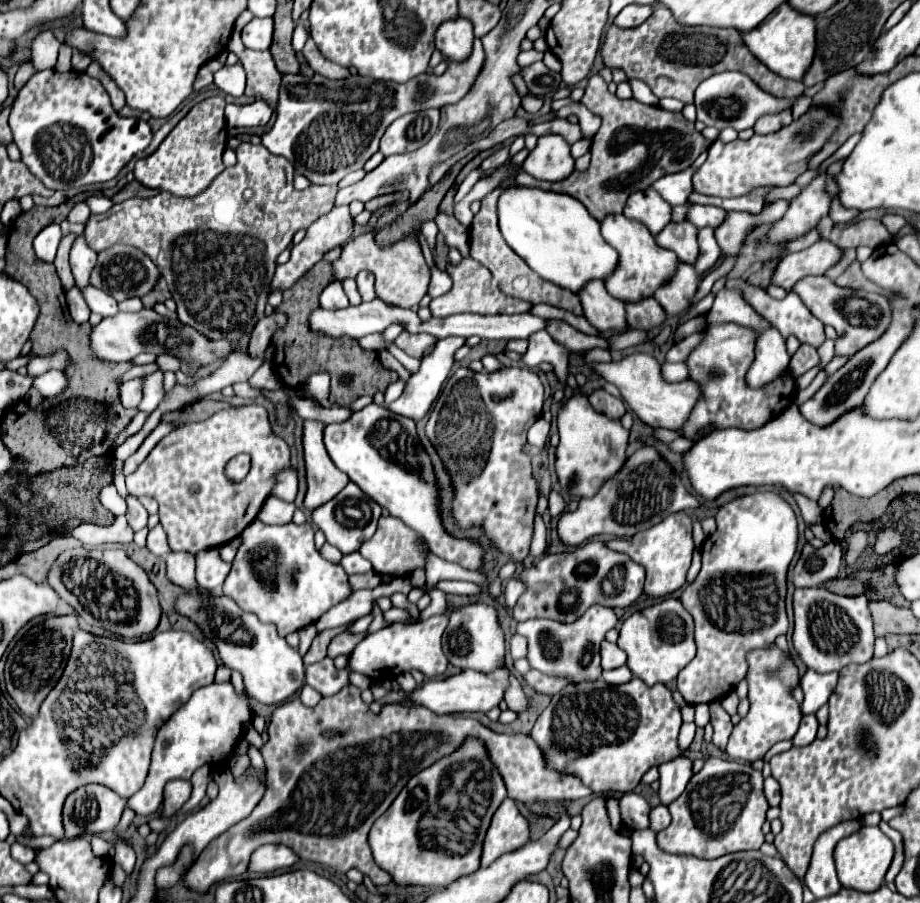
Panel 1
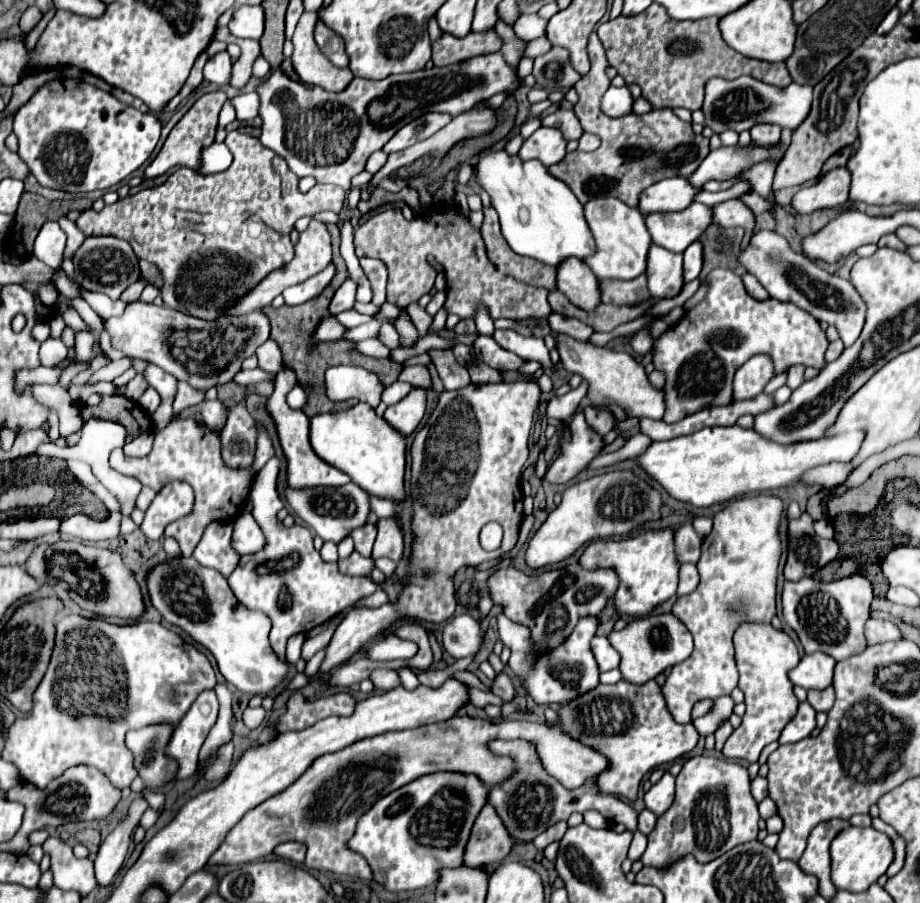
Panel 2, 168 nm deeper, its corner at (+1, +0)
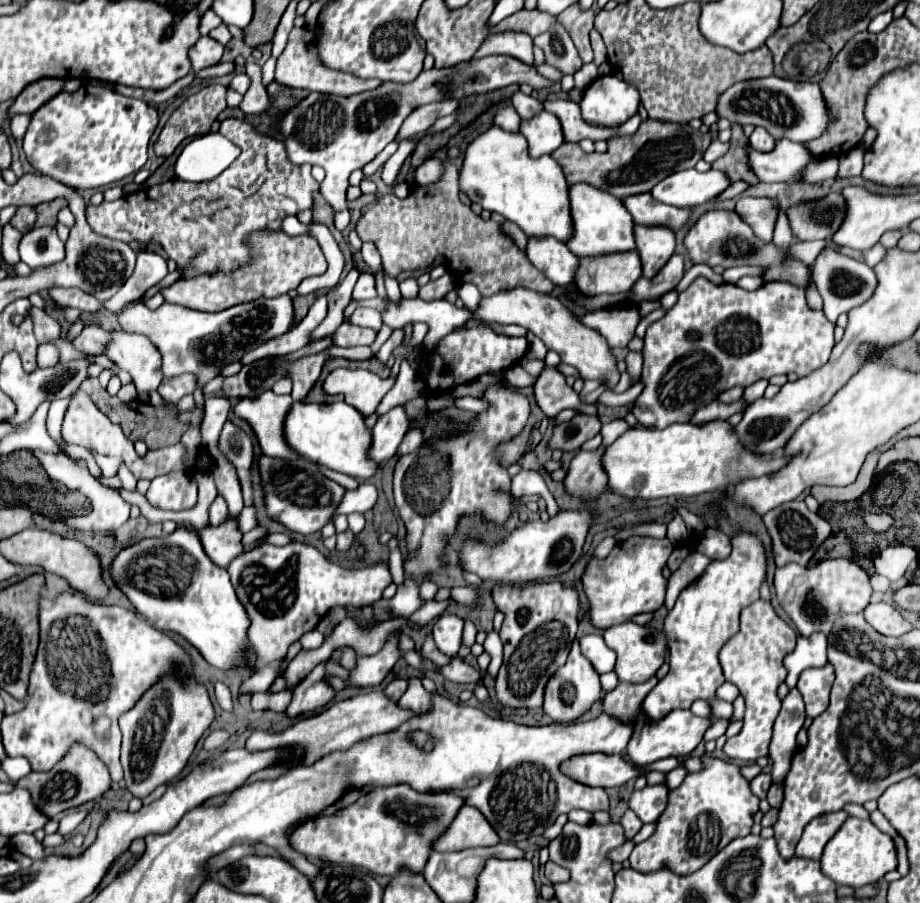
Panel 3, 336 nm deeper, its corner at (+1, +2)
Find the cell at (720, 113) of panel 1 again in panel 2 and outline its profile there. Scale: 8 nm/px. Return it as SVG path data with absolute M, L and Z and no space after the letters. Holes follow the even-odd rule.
M740 76L736 80L726 80L726 78L710 78L706 82L706 96L702 104L704 112L704 126L712 128L716 134L724 130L750 130L756 124L770 122L778 124L782 128L792 128L796 130L800 122L806 118L810 112L813 102L813 87L800 86L792 82L788 88L776 88L770 84L764 84L752 76Z

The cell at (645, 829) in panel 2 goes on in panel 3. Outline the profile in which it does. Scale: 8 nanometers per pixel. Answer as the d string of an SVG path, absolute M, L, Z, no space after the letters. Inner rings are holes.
M626 810L626 812L624 812L624 816L620 818L620 824L622 824L622 828L624 828L626 838L634 838L634 834L642 828L642 822L638 820L638 816L636 816L632 810Z

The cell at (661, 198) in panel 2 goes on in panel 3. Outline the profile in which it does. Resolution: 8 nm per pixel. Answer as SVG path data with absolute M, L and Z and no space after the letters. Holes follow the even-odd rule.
M694 168L682 170L678 174L670 174L658 186L654 186L652 196L658 202L678 206L678 208L690 208L696 204L704 204L716 194L722 194L730 186L730 178L722 174L720 170L708 170L698 172Z

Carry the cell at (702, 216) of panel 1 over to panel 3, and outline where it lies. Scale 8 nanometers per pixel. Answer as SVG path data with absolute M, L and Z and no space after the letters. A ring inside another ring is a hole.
M742 196L736 202L736 212L742 216L744 222L754 230L762 242L772 242L772 232L776 224L780 204L774 198L748 198Z

